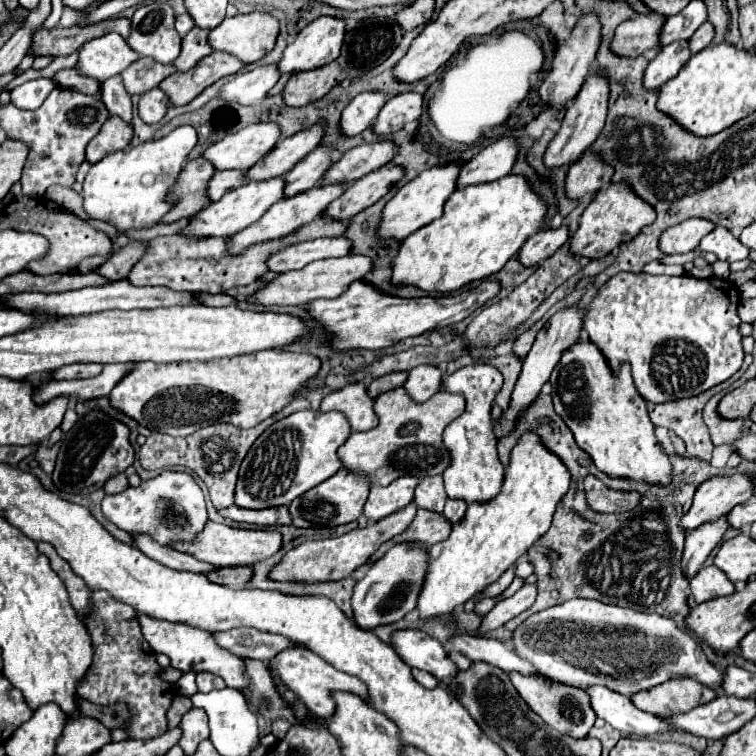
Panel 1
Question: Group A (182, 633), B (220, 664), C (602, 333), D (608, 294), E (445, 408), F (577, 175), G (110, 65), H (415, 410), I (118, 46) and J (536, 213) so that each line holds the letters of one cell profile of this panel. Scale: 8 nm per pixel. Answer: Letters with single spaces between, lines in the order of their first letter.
A B
C D
E H
F
G I
J

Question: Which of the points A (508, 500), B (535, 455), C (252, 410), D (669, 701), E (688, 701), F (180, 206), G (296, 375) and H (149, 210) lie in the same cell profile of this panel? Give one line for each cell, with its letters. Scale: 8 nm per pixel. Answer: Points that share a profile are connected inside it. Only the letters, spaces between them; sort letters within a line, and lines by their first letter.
A B
C G
D E
F
H

